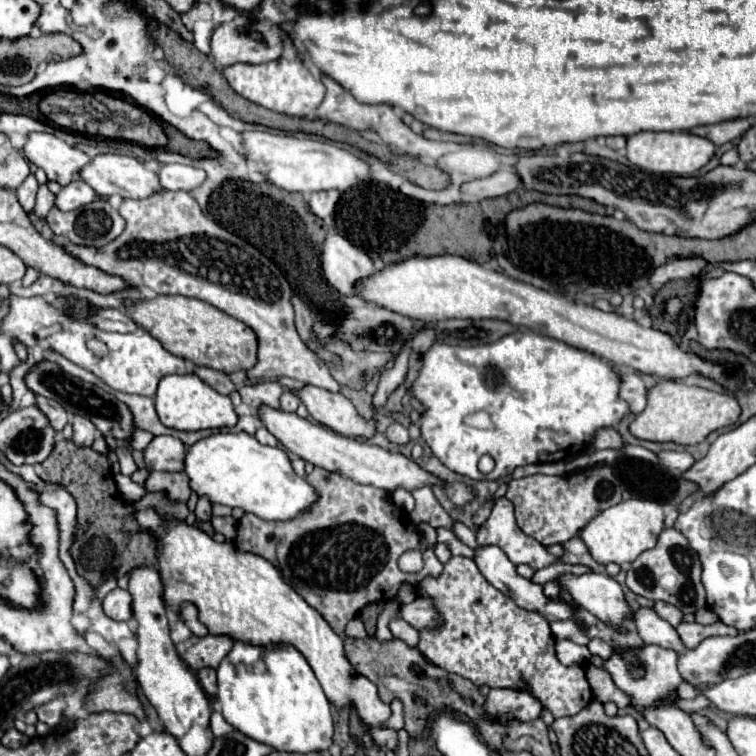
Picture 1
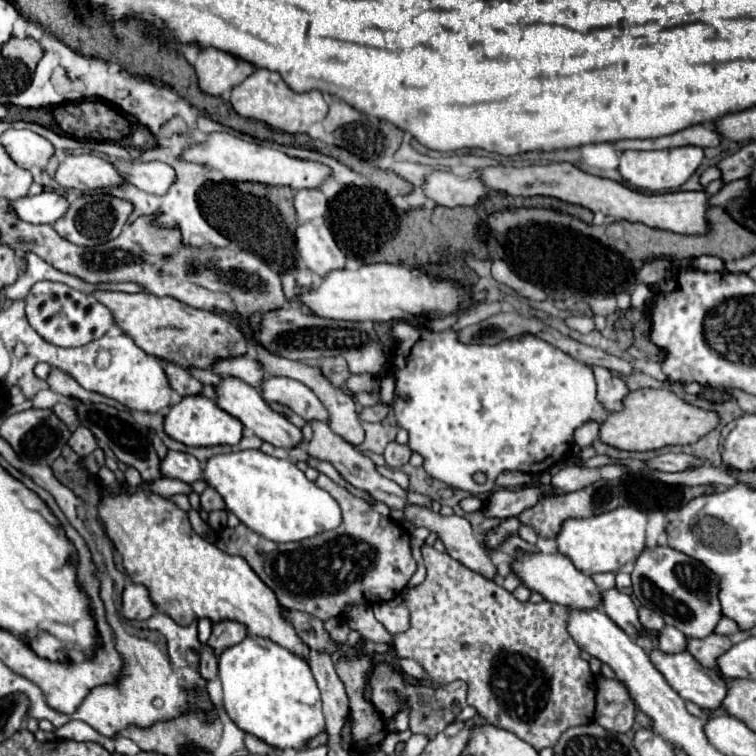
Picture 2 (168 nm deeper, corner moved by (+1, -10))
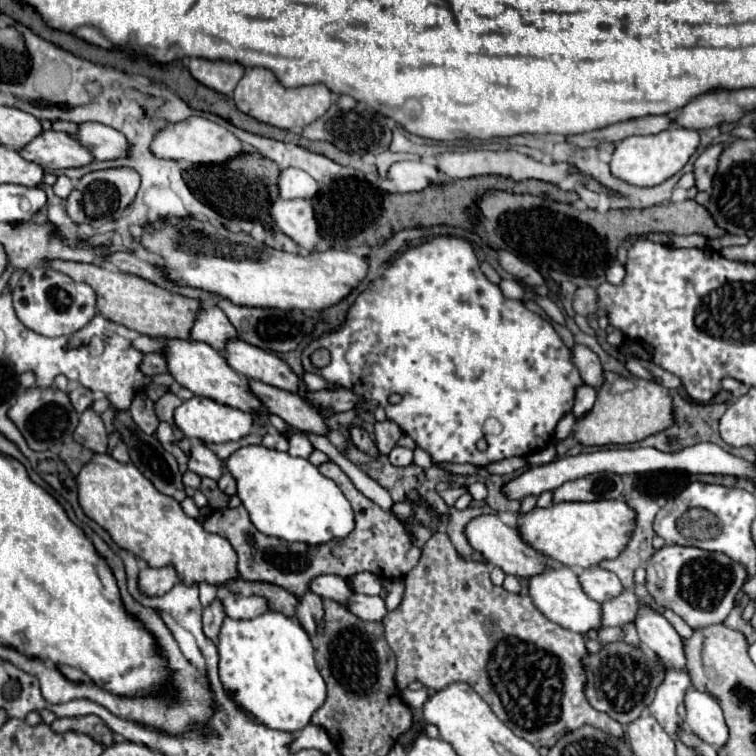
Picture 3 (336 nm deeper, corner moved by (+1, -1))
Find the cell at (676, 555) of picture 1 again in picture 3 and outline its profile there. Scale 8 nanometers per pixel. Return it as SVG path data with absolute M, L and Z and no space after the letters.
M661 547L645 563L645 587L649 597L665 609L675 611L693 629L723 623L733 609L735 595L745 585L745 569L727 555L703 551L697 547Z

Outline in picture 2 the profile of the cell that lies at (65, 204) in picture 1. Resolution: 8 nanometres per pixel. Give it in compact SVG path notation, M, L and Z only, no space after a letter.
M43 192L39 196L25 196L9 202L13 214L29 224L53 224L69 208L69 200L57 192Z

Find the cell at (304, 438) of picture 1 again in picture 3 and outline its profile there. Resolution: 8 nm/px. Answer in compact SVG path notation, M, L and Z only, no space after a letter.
M165 339L165 349L167 349L165 359L169 363L169 373L175 377L175 381L181 387L187 387L193 395L209 397L209 399L213 399L213 401L217 401L221 405L229 405L233 409L241 409L245 413L251 413L255 417L255 423L259 423L259 425L269 423L269 411L251 393L249 381L243 375L239 375L237 371L233 371L227 365L227 359L219 351L215 351L207 343L197 343L193 339L189 339L189 341Z

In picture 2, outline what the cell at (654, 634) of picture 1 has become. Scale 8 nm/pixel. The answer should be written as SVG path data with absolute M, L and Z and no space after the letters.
M609 588L601 592L601 608L629 636L635 636L639 630L643 630L637 620L637 606L627 594L619 592L617 588Z

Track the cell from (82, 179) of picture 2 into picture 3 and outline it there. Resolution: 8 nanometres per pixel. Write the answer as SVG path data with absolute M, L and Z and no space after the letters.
M43 131L37 139L33 139L33 143L29 143L19 153L27 161L33 161L49 171L85 167L95 161L89 149L85 149L77 139L57 131Z

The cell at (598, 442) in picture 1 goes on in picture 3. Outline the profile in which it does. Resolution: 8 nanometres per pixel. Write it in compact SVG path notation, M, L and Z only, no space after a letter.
M581 385L577 389L577 395L575 395L575 405L573 405L573 415L575 419L581 419L589 413L589 409L593 409L597 401L597 391L589 385Z

